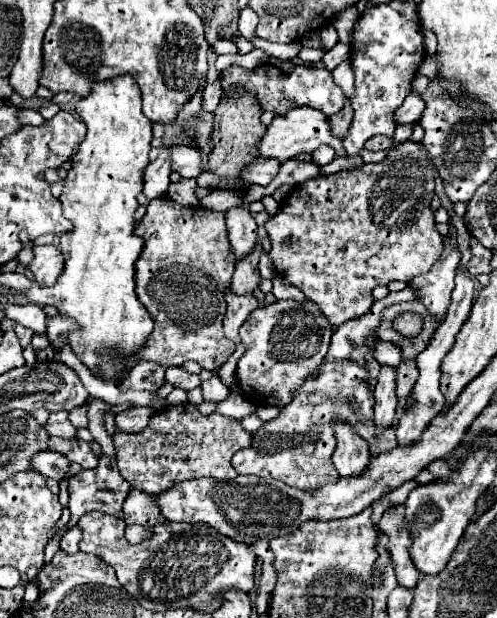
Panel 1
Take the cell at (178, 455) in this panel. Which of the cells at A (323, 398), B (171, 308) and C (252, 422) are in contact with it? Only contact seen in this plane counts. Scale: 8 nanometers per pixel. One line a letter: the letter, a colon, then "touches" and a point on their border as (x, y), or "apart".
A: touches (236, 452)
B: apart
C: touches (244, 428)

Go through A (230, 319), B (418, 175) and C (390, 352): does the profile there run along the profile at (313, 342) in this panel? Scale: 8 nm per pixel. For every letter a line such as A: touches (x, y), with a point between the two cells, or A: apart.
A: touches (242, 324)
B: touches (322, 312)
C: apart

